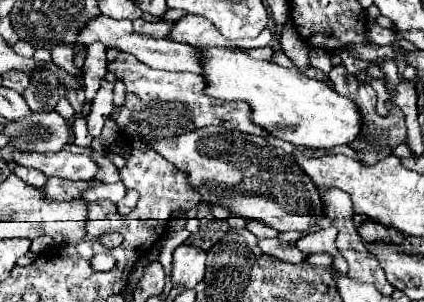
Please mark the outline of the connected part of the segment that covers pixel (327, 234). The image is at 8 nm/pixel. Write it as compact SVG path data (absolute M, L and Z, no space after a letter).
M328 227L328 229L322 229L322 231L316 231L316 233L312 233L312 235L306 235L306 237L302 237L300 241L296 241L296 247L300 249L300 251L304 251L306 255L310 255L310 253L314 253L314 251L324 251L324 253L328 253L328 255L332 255L334 257L334 267L340 267L340 271L336 271L338 275L342 273L342 275L346 275L346 271L348 271L348 265L346 265L346 261L344 261L344 257L342 257L342 253L336 249L336 235L338 235L338 227Z

